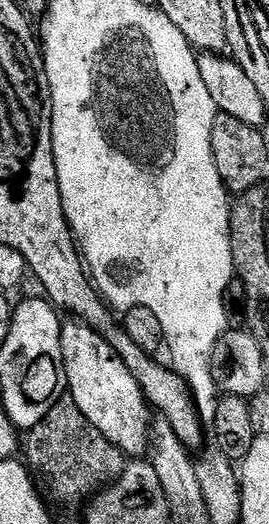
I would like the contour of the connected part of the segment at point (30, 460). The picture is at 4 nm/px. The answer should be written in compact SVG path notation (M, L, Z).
M61 398L51 407L49 414L37 422L25 436L26 463L32 469L40 468L51 492L63 504L79 504L90 501L96 492L118 480L129 460L70 398Z

